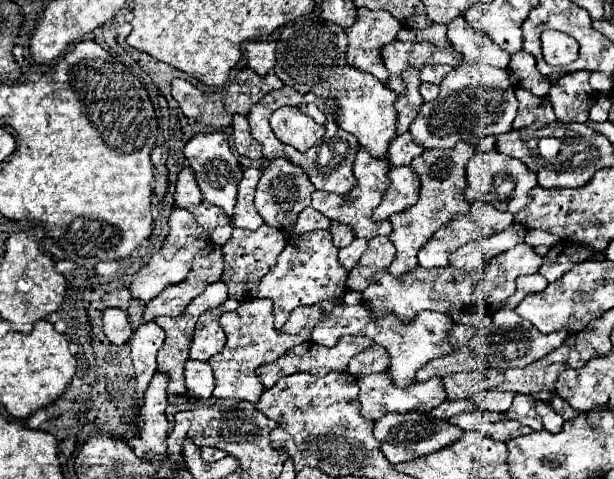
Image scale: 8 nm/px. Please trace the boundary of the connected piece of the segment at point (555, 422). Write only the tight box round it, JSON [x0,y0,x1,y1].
[536,401,564,433]

